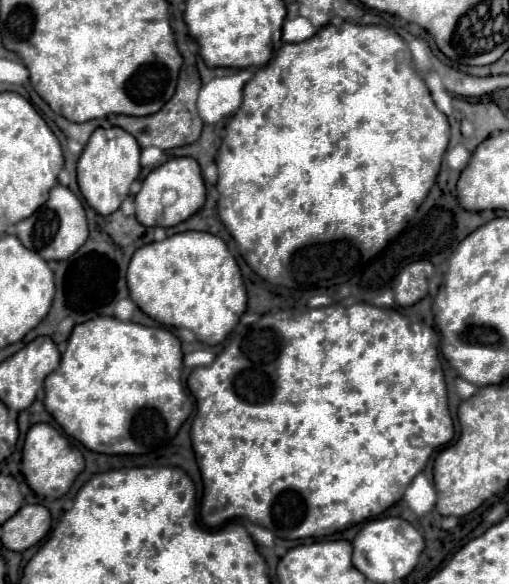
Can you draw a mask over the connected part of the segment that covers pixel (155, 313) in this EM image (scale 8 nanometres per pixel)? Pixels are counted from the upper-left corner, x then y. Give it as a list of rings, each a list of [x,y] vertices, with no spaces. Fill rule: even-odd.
[[[203,231],[175,233],[163,241],[153,241],[149,245],[139,247],[129,261],[127,287],[129,297],[145,315],[167,327],[187,327],[197,335],[199,341],[207,345],[223,343],[225,337],[233,331],[233,327],[239,323],[239,317],[245,313],[247,307],[247,293],[235,257],[229,253],[223,239]]]

